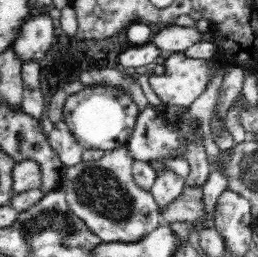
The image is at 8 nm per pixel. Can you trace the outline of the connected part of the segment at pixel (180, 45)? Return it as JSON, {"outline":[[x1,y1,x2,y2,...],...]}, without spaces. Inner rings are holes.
{"outline":[[176,24,167,26,154,34,151,42,167,54,184,54,187,48,196,44,201,39,201,33,196,27,178,26]]}

